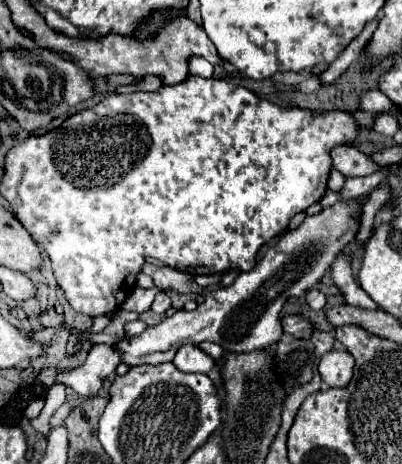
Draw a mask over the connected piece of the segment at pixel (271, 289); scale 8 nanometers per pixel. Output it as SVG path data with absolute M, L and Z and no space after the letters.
M368 196L342 200L330 208L324 208L316 216L306 216L296 230L286 230L250 272L238 274L232 286L208 292L204 302L192 312L178 310L162 324L150 326L144 334L120 340L116 348L120 348L124 354L122 362L130 366L172 362L182 344L200 344L204 340L220 344L226 352L254 352L276 344L282 338L278 314L288 294L302 296L316 282L320 282L332 260L356 236L360 222L352 216L362 210L366 198Z

